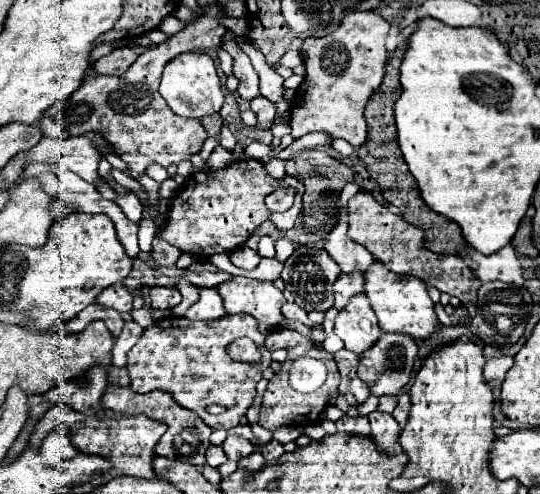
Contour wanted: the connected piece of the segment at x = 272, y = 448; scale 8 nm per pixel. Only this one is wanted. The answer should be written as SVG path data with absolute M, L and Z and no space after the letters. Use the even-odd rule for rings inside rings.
M271 440L269 444L265 444L265 448L261 448L259 452L263 454L263 458L265 458L265 460L269 460L269 458L279 458L281 454L285 454L283 446L281 446L277 440Z

